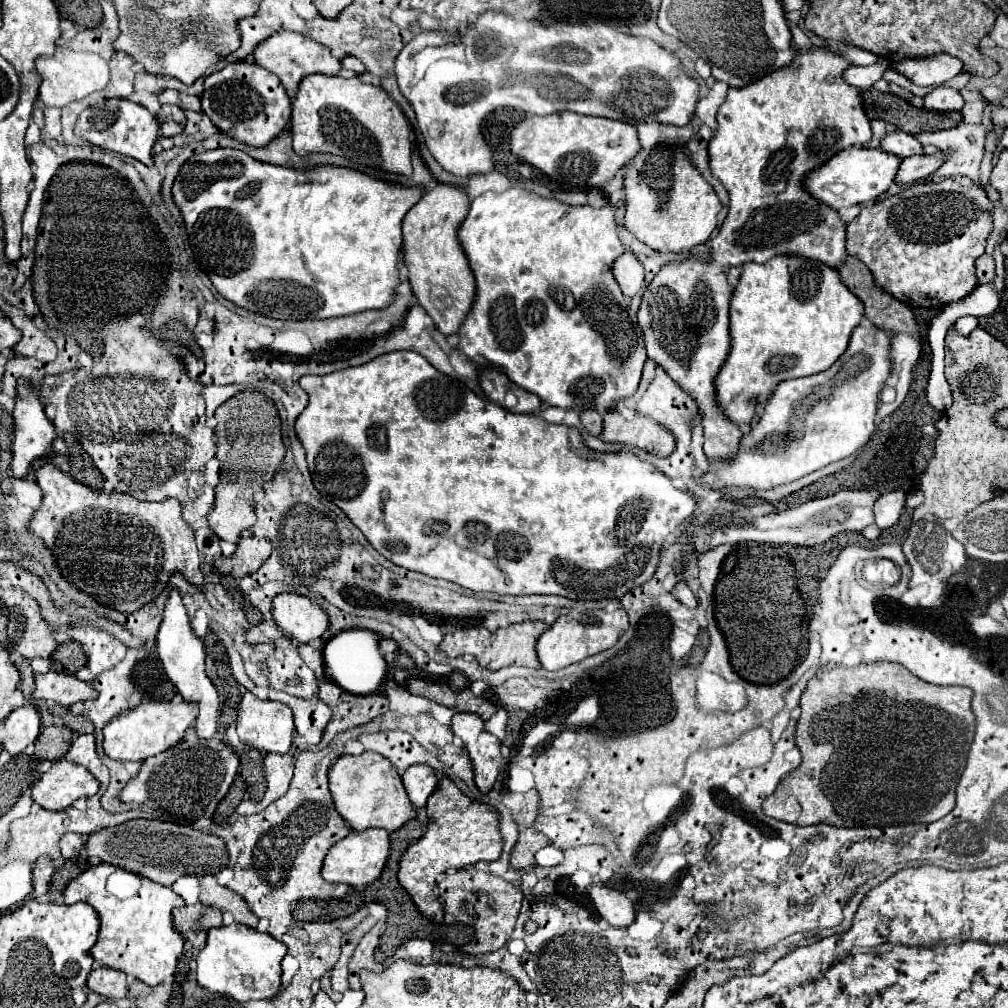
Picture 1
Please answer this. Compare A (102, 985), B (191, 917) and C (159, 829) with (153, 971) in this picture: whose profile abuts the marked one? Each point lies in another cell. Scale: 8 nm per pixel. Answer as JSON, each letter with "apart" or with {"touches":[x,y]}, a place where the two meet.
{"A":{"touches":[115,969]},"B":{"touches":[174,924]},"C":{"touches":[136,873]}}

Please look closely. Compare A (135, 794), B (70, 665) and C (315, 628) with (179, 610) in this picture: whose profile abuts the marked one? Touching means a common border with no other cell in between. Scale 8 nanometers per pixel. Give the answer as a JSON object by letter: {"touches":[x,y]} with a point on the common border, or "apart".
{"A":{"touches":[201,737]},"B":"apart","C":"apart"}

